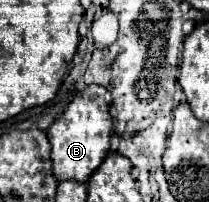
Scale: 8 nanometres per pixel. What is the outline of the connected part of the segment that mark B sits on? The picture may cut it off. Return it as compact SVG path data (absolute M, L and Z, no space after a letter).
M97 84L85 86L73 96L65 112L47 128L47 138L51 142L53 174L57 180L81 180L87 182L89 176L99 168L101 160L109 152L109 136L113 132L107 90Z

